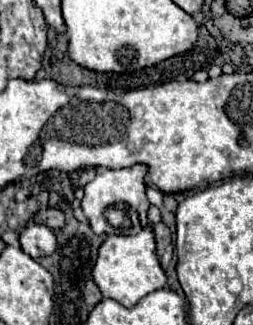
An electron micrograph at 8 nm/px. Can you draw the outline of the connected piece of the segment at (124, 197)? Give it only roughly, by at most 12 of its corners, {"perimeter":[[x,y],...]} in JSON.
{"perimeter":[[145,164],[99,170],[85,186],[81,208],[95,234],[113,228],[105,210],[127,204],[147,226]]}

